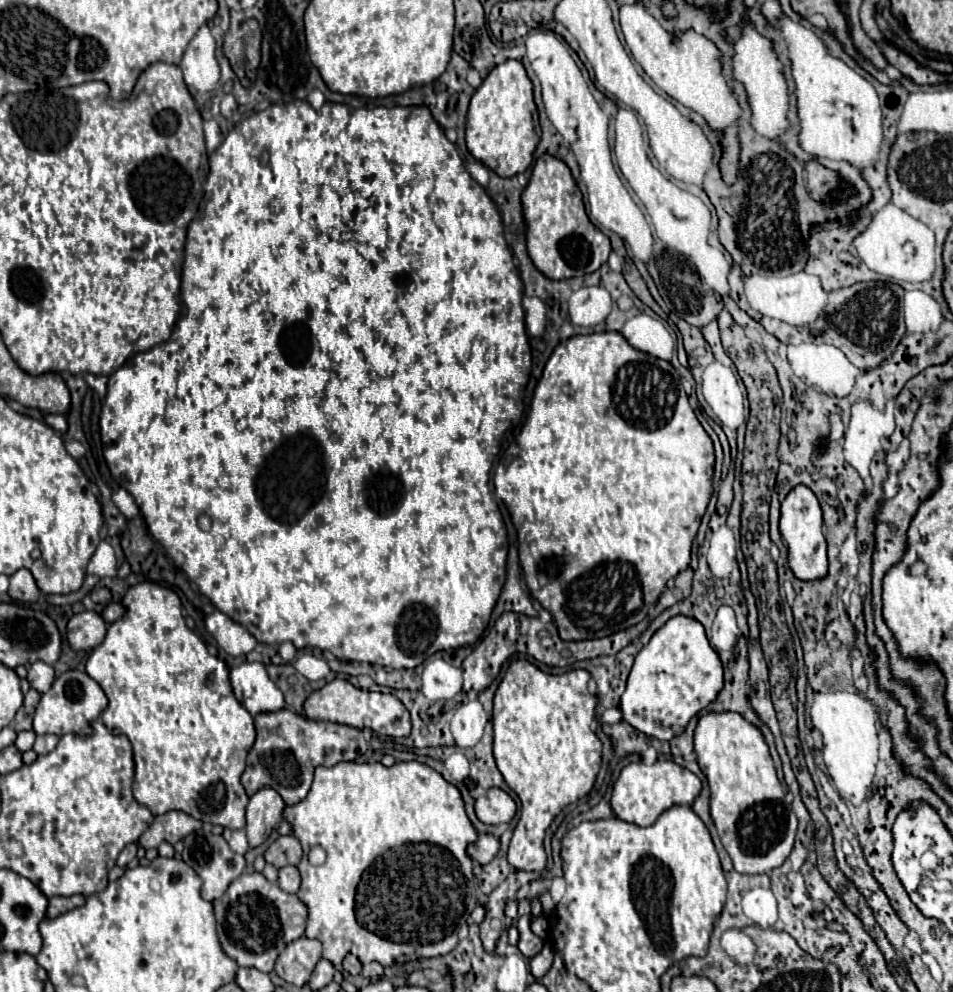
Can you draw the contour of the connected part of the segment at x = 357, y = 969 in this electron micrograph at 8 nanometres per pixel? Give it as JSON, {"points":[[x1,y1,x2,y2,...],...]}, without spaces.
{"points":[[348,954,344,958,342,962,342,966,345,971,347,971,352,975,359,975,363,969,362,963,359,961,359,959,356,956,352,954]]}

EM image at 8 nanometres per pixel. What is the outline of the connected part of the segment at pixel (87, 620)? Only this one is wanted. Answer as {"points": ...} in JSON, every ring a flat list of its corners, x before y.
{"points":[[80,612,70,618,66,638,74,652,96,648,106,636,106,622,96,612]]}

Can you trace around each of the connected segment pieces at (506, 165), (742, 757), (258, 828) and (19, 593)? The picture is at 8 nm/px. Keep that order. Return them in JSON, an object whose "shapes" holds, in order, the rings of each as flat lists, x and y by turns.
{"shapes":[[[506,60,504,64,496,66,482,82,482,86,474,92,466,116,466,146,470,154,480,160,486,168,496,172,502,178,516,176,524,172,532,164,532,154,538,146,538,134,534,140,534,96,532,96,532,82,526,76,524,66,518,60]],[[708,712,700,716,694,730,694,752,700,770,704,772,710,786,710,816,718,830,720,842,730,854,736,872,740,874,764,874,782,866,782,862,790,856,794,846,794,836,798,828,798,820,794,812,786,808,784,788,776,776,776,768,772,756,768,752,768,744,764,742,762,732,746,722,736,712]],[[262,788,258,790,246,808,246,836,250,850,260,846,276,824,282,820,284,814,284,800,272,790]],[[22,568,22,570,18,570,16,574,10,576,8,594,10,594,12,600,16,600,16,602,36,602,38,592,40,590,38,590,36,582,26,568]]]}

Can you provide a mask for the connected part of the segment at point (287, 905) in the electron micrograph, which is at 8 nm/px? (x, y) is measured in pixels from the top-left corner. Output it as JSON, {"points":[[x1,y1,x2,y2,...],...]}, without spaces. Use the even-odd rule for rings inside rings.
{"points":[[260,872,242,874,236,878,226,894,214,902,218,920,218,936,224,952,238,962,238,966,252,966,262,972,272,972,278,954,292,940,304,936,308,912,296,894,282,892,278,884,268,882]]}

